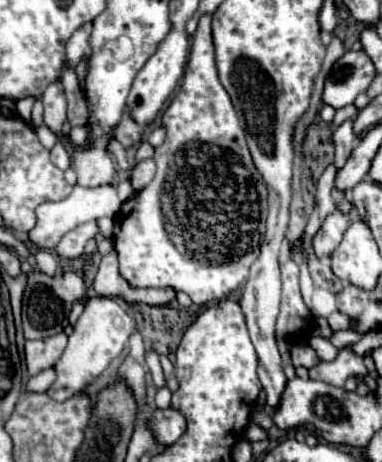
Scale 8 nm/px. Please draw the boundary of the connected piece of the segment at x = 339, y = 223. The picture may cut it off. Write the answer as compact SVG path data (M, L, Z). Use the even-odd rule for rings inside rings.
M339 208L325 218L323 226L313 236L313 250L319 258L329 256L339 246L339 242L343 238L343 232L347 230L349 222L351 222L351 218L345 216L345 212L341 212Z

